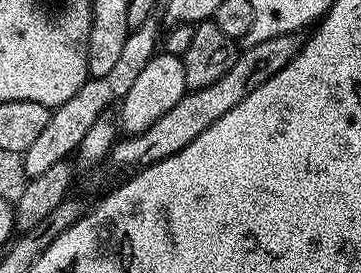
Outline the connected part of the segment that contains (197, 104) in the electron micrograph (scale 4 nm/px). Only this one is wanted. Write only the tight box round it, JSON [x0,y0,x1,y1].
[111,33,302,169]

